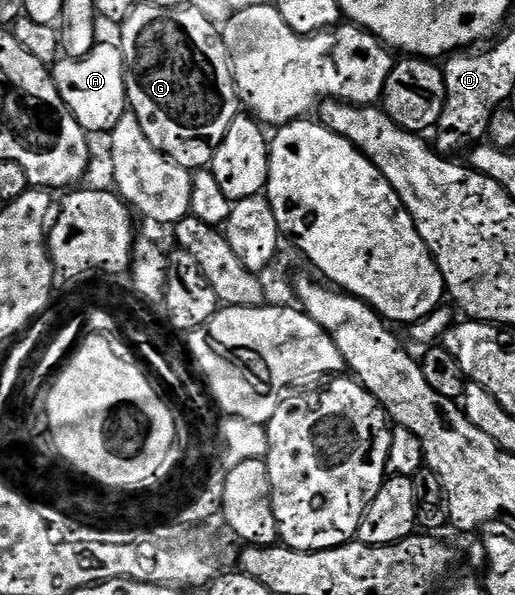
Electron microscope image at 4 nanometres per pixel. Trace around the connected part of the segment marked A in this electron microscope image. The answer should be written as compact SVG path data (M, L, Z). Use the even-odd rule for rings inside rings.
M98 43L84 57L61 59L51 66L52 78L74 119L84 128L85 133L111 134L112 128L124 118L128 109L124 56L119 44Z

